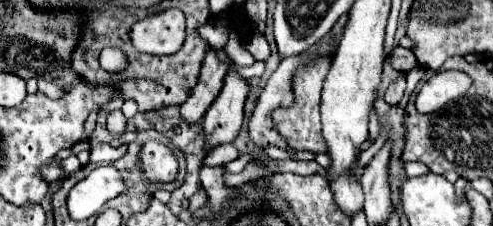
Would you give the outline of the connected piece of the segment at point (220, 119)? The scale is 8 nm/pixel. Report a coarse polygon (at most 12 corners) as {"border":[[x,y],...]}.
{"border":[[229,71],[203,115],[207,149],[231,143],[243,123],[249,81]]}

